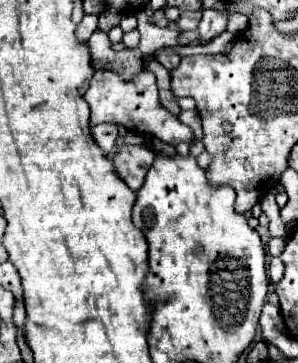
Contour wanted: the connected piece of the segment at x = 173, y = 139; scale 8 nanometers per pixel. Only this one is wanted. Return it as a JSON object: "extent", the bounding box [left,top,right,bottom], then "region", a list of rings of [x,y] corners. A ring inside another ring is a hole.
{"extent":[82,70,194,146],"region":[[[144,70],[142,74],[134,76],[130,82],[120,80],[114,72],[94,72],[88,90],[82,96],[88,106],[90,106],[90,128],[102,122],[112,122],[112,124],[122,124],[126,126],[130,132],[136,134],[148,134],[148,136],[156,136],[172,146],[184,142],[184,140],[192,140],[194,134],[192,130],[182,124],[174,114],[170,114],[158,98],[158,86],[154,82],[154,74]]]}

